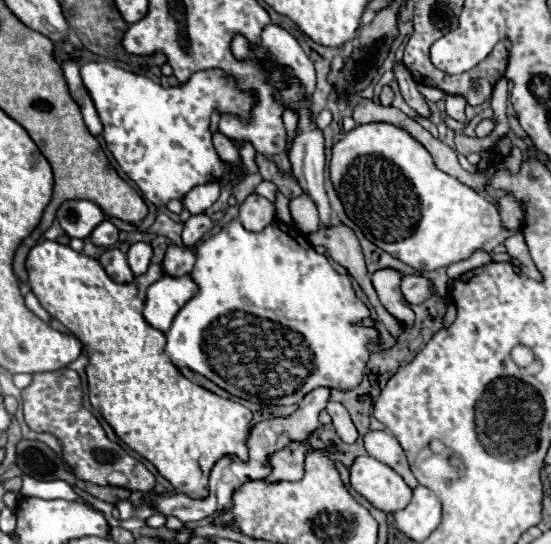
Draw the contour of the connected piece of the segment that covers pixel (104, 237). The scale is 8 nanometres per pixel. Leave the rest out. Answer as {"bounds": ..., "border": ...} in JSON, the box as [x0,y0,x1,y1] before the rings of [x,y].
{"bounds":[90,219,118,249],"border":[[[104,219],[104,221],[90,233],[90,241],[92,241],[94,245],[98,245],[98,247],[108,249],[108,247],[112,247],[112,245],[118,241],[118,229],[116,229],[108,219]]]}

